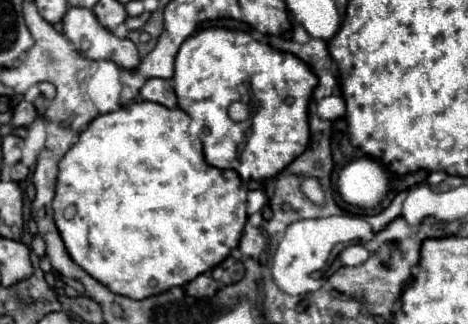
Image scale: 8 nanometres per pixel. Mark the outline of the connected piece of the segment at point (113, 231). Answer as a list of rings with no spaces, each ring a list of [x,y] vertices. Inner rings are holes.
[[[133,102],[127,104],[115,112],[97,116],[79,136],[77,144],[63,156],[59,162],[59,176],[57,176],[57,192],[53,198],[53,212],[55,212],[55,224],[61,234],[61,240],[65,244],[67,254],[75,264],[79,264],[87,274],[91,274],[95,280],[105,284],[109,290],[129,296],[133,300],[143,300],[145,296],[155,296],[173,288],[173,286],[183,286],[197,278],[199,274],[215,268],[219,262],[223,262],[229,252],[239,244],[243,226],[247,222],[247,212],[245,212],[245,200],[247,200],[247,188],[243,186],[241,178],[233,170],[219,170],[213,168],[205,162],[203,158],[203,148],[201,148],[201,138],[191,132],[191,118],[187,112],[181,108],[169,110],[161,104],[153,102]]]

